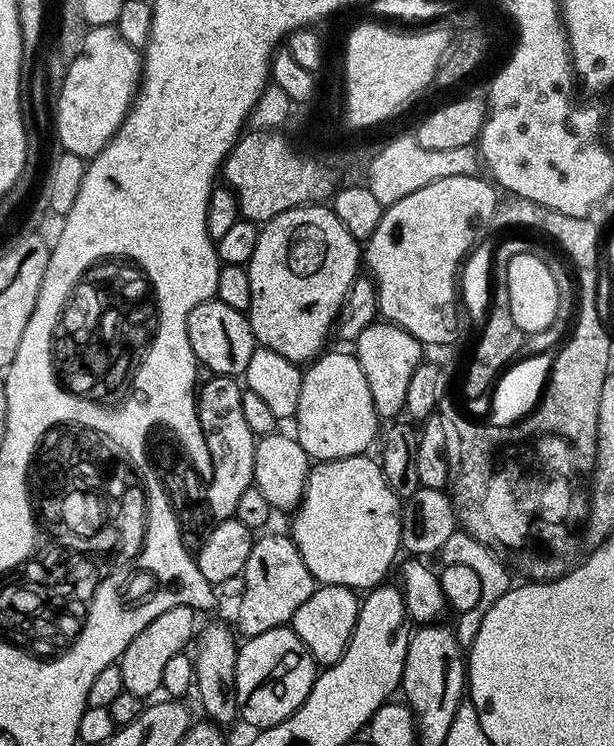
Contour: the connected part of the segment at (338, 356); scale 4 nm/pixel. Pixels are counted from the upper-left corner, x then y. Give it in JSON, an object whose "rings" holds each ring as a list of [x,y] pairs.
{"rings":[[[328,350],[307,365],[294,417],[294,435],[307,456],[323,462],[367,453],[376,436],[376,423],[378,417],[366,374],[362,374],[362,366],[351,351]]]}

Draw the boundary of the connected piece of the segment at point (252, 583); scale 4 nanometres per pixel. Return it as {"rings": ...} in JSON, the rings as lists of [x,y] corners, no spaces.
{"rings":[[[291,535],[284,536],[264,536],[253,539],[250,558],[246,558],[246,566],[242,573],[244,580],[244,593],[240,596],[240,628],[244,631],[245,637],[257,636],[271,628],[278,628],[287,625],[292,616],[310,598],[310,594],[315,592],[318,582],[310,574],[306,562],[302,562],[302,554],[296,548],[296,543],[292,540]]]}

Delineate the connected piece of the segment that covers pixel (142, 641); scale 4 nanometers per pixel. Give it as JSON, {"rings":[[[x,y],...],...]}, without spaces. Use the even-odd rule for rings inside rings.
{"rings":[[[179,604],[176,608],[166,610],[166,614],[154,618],[154,622],[146,626],[146,630],[142,630],[133,638],[118,661],[125,692],[141,698],[152,698],[148,696],[161,691],[162,670],[166,670],[166,662],[170,662],[170,658],[181,655],[187,649],[184,647],[188,643],[188,647],[193,643],[194,633],[198,628],[196,616],[197,613],[187,604]]]}

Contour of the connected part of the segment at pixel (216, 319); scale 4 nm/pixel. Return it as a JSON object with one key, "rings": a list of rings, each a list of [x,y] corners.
{"rings":[[[215,298],[203,300],[201,304],[194,306],[194,310],[190,310],[186,334],[197,361],[203,367],[205,364],[209,368],[207,371],[213,376],[243,377],[246,366],[250,366],[250,358],[258,347],[247,315]]]}

